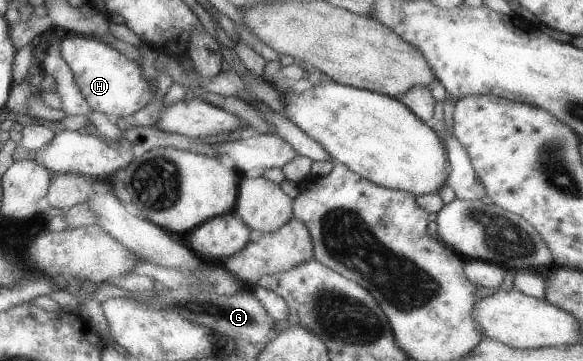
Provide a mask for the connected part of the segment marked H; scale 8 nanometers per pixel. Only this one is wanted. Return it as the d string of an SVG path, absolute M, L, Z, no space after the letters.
M67 35L60 44L60 55L69 68L73 88L91 111L101 112L113 120L117 118L128 120L154 99L155 89L143 76L140 65L126 59L110 44L102 43L94 36Z

